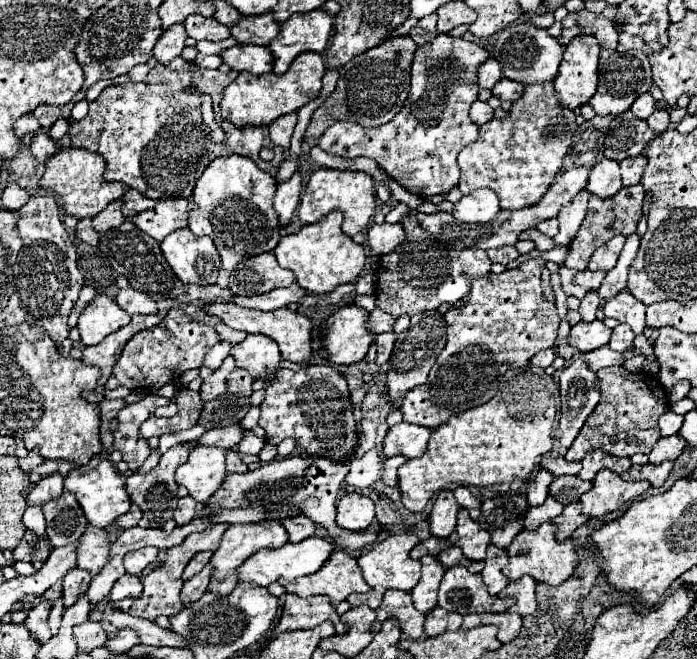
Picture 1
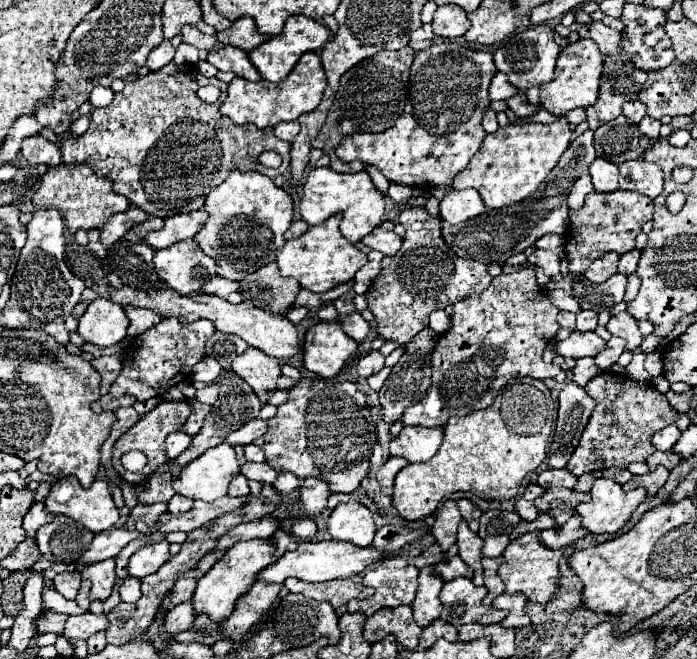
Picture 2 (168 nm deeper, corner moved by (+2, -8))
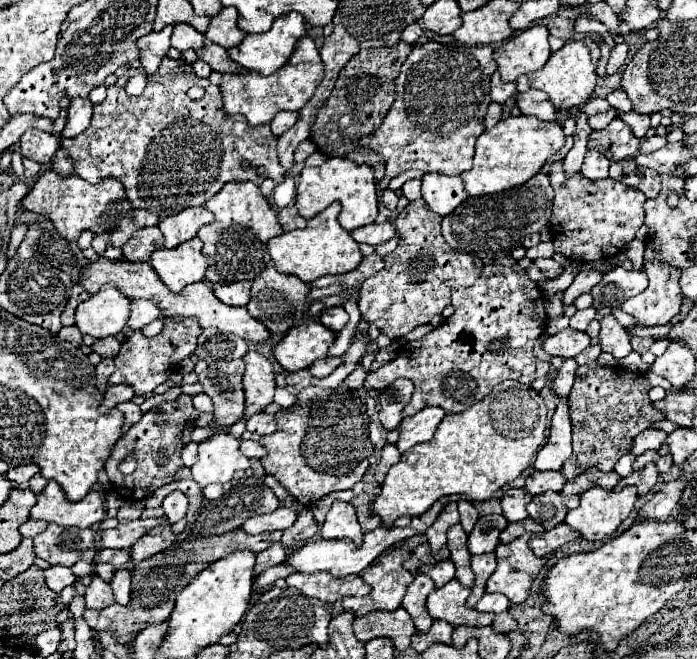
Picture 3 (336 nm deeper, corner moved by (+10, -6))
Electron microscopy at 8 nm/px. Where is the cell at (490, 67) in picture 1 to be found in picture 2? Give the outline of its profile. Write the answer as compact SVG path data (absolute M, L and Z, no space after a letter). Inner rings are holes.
M496 73L494 77L492 77L492 83L490 83L490 99L492 101L498 101L498 99L508 99L508 97L512 97L512 95L516 95L518 93L518 89L514 87L514 85L510 85L510 81L508 81L508 75L504 75L504 73Z

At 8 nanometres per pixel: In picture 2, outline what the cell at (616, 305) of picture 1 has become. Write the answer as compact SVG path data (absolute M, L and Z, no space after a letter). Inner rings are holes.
M622 311L618 315L614 315L606 329L612 333L612 335L618 335L622 339L626 339L626 345L628 345L628 351L640 347L642 343L642 333L638 331L638 321L632 319L632 315L628 311Z

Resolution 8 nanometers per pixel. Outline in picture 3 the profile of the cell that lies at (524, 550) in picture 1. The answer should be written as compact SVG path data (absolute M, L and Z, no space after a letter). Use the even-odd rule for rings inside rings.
M524 533L512 543L496 547L498 567L486 583L486 593L504 593L514 605L528 599L530 585L546 563L544 557L536 557L532 553L528 541L530 535Z

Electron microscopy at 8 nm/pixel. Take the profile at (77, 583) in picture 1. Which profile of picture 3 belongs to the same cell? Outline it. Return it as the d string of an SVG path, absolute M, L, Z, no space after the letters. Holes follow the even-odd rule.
M50 565L50 567L44 571L44 581L46 581L46 585L48 585L52 591L60 593L66 585L72 585L72 583L76 581L76 577L74 577L72 569L68 569L68 567L64 567L64 565Z

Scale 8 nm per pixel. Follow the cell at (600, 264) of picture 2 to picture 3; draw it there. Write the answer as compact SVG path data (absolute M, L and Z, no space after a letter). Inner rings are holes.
M600 271L580 273L580 275L572 281L572 285L562 293L562 303L564 303L564 305L572 305L578 295L588 293L596 283L600 283L600 279L602 279L602 273L600 273Z

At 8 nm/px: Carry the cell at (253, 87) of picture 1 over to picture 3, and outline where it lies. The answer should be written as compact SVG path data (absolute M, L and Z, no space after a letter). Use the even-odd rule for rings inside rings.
M302 37L296 43L296 49L286 61L286 65L268 77L256 71L224 73L220 87L224 99L224 111L230 115L232 113L246 115L250 125L264 125L270 123L278 111L300 111L310 101L322 79L324 79L324 65L320 53L310 37Z

